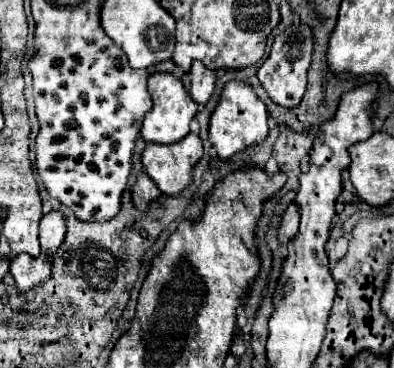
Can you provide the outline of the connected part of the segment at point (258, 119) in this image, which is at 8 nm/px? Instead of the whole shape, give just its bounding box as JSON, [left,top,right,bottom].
[210,80,268,160]

